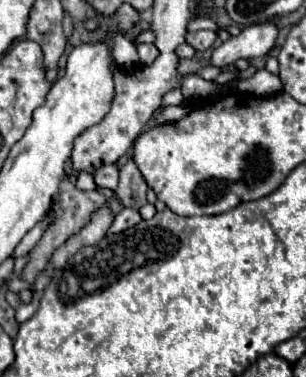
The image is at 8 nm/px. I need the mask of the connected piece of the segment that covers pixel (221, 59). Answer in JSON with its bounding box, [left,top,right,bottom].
[209,22,277,68]

